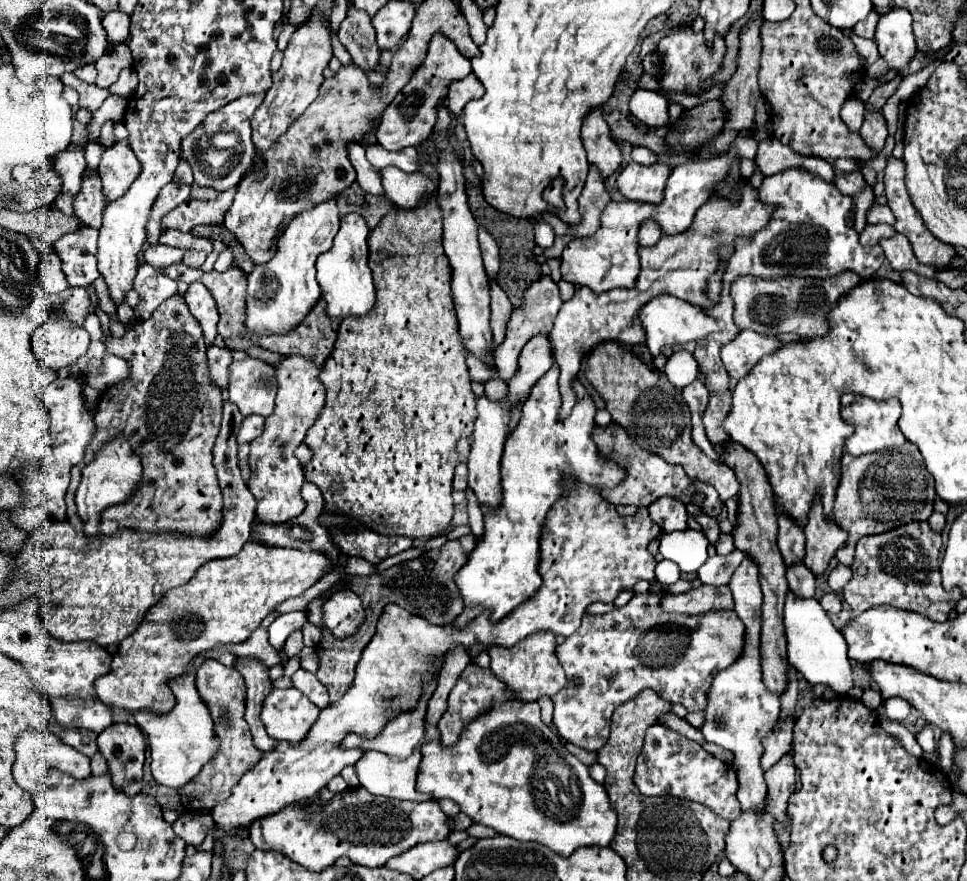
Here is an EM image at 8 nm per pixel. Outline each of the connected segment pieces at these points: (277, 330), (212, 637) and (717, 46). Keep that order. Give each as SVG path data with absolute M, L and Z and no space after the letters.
M336 198L318 204L314 210L298 214L284 230L278 240L278 250L274 258L262 266L256 266L248 276L246 290L246 320L244 326L256 336L288 334L294 330L306 314L318 302L322 290L316 282L316 258L318 254L332 248L332 240L338 232L340 218Z
M246 542L236 556L210 560L190 582L168 590L138 630L120 642L110 674L96 680L98 698L106 706L130 712L152 708L152 702L158 712L168 712L174 706L168 682L186 676L186 666L198 654L218 644L244 642L280 602L306 592L328 568L330 562L320 552L272 548L258 542Z
M674 28L670 36L662 38L658 44L658 52L662 52L662 78L660 84L664 86L664 90L670 92L684 92L684 94L702 94L704 90L698 86L702 80L710 82L710 78L720 70L722 60L724 60L724 52L726 52L726 44L722 38L714 40L714 50L710 52L704 40L702 32L692 32L692 28L684 28L678 30Z

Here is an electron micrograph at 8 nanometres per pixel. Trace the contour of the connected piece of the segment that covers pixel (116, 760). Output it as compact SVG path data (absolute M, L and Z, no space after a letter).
M114 724L98 736L100 754L108 762L114 788L126 796L142 790L142 766L146 758L146 736L134 724Z

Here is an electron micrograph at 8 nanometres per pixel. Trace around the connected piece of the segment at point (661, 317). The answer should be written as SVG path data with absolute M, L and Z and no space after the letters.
M662 294L662 296L650 300L640 310L640 320L642 320L642 326L646 328L646 346L648 346L652 356L660 354L664 344L668 344L668 346L686 344L690 340L700 340L700 338L704 338L712 332L722 332L724 330L722 322L706 316L702 312L702 308L690 306L688 302L682 302L680 298L674 298L674 296L668 296L668 294Z

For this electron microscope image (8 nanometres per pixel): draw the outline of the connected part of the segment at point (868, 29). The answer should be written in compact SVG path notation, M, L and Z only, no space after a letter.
M870 12L868 18L864 18L862 22L858 22L858 24L854 26L854 32L856 32L858 36L862 36L862 38L874 38L874 30L876 30L878 18L880 18L880 16L878 16L876 12Z

